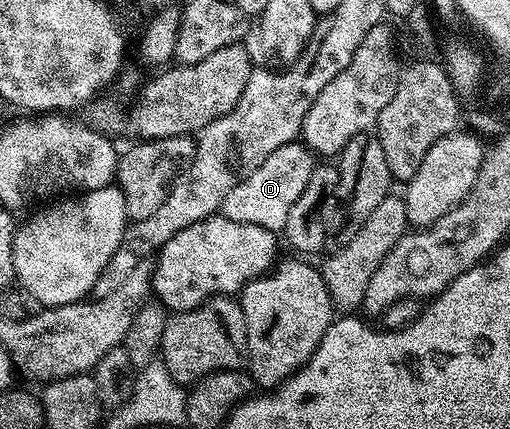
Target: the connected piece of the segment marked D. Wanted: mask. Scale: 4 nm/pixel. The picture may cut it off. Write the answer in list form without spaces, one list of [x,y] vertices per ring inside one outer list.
[[[302,142],[286,143],[273,149],[273,153],[269,153],[269,157],[265,157],[265,161],[261,161],[261,165],[249,173],[249,177],[242,179],[227,194],[221,214],[233,221],[261,225],[276,233],[282,232],[289,217],[289,209],[293,209],[293,201],[305,193],[305,185],[309,185],[311,171],[316,166],[316,156]]]

